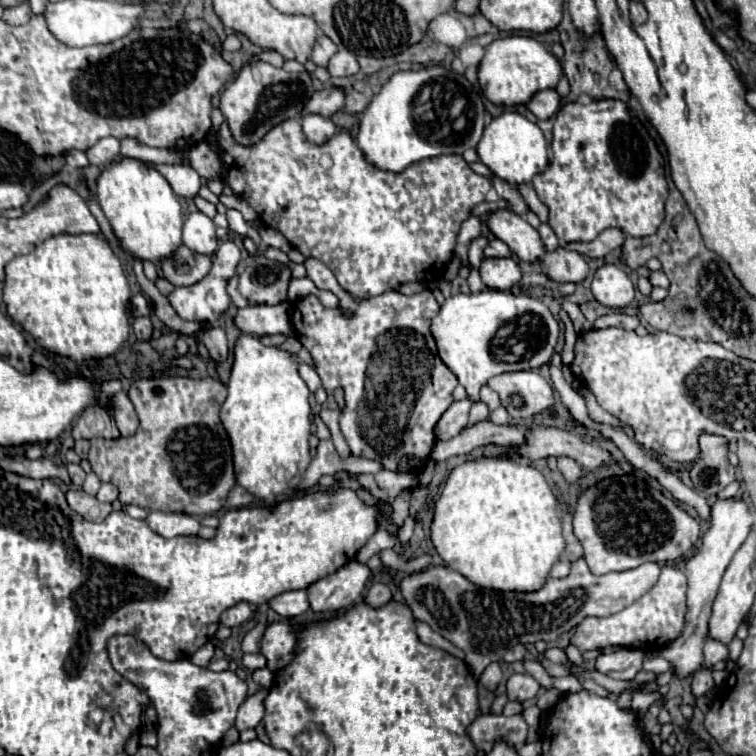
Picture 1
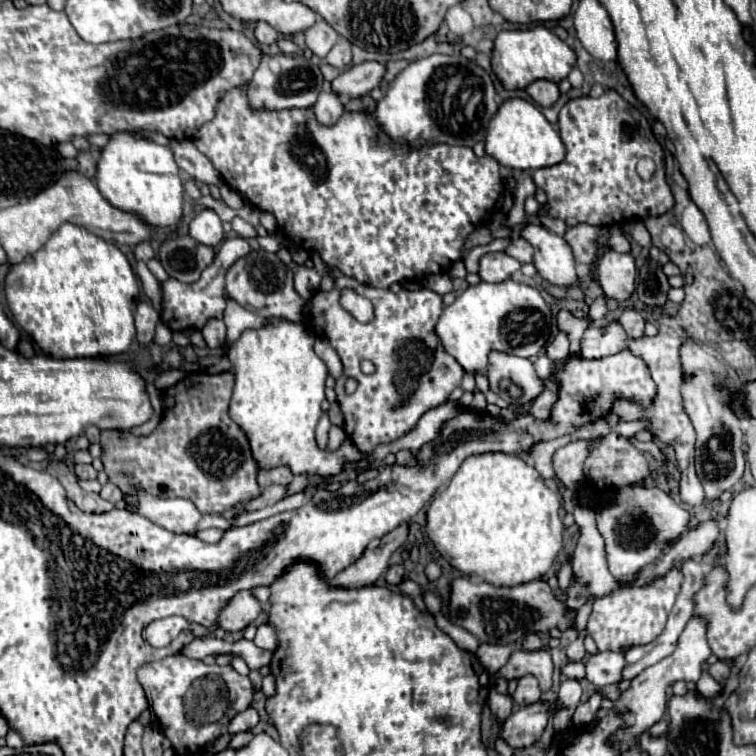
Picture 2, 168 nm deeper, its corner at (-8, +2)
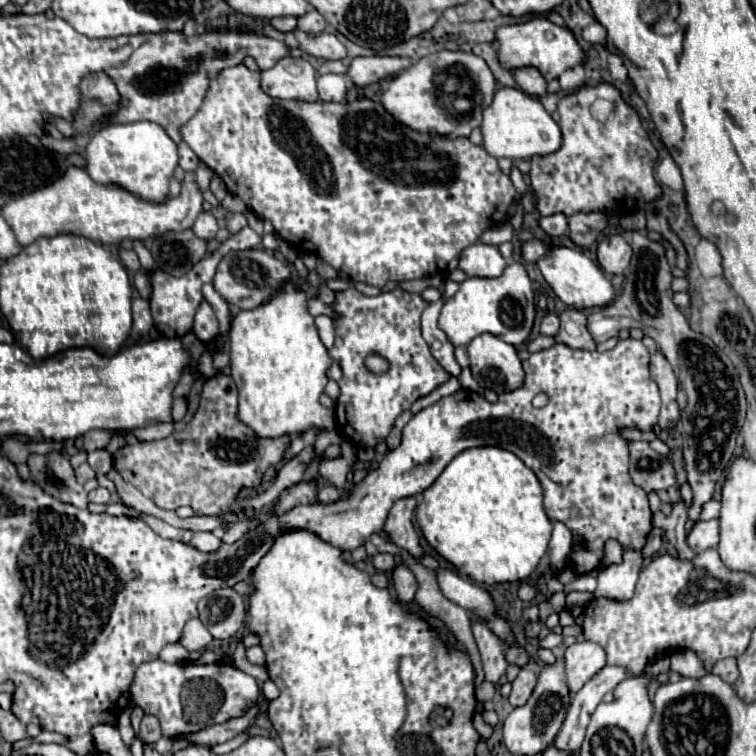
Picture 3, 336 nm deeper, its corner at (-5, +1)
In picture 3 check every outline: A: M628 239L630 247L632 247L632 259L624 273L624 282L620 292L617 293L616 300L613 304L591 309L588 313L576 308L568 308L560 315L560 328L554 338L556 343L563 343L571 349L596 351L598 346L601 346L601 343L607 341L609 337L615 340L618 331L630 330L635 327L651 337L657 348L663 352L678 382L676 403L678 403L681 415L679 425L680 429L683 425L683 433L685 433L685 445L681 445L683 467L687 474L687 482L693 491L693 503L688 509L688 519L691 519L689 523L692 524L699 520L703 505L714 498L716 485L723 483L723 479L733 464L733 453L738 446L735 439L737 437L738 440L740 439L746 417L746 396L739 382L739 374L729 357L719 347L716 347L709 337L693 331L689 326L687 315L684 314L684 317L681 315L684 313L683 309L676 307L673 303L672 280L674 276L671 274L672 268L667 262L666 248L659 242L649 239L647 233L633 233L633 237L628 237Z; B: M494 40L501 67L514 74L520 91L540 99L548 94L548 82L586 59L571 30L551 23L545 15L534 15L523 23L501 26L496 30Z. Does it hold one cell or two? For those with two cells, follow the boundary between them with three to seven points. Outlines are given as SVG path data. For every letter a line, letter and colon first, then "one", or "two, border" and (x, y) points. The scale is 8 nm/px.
A: two, border (587, 313), (585, 316), (585, 327), (597, 346)
B: two, border (512, 72), (523, 66), (533, 66), (548, 81)

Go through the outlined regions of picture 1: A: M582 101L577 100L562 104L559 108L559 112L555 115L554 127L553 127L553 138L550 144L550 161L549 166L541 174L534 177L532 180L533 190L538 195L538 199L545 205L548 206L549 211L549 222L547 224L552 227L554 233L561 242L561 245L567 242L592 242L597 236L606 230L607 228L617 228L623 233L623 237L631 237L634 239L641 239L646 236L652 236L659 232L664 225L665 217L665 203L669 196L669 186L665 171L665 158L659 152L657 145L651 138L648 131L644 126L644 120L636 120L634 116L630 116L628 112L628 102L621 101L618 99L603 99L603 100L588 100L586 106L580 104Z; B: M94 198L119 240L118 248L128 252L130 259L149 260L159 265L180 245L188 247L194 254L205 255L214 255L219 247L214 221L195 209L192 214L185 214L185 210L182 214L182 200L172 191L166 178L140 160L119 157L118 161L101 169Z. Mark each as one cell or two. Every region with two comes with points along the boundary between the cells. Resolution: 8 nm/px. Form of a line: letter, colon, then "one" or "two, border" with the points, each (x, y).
A: one
B: two, border (185, 214), (183, 216), (181, 234), (181, 242), (183, 244)

